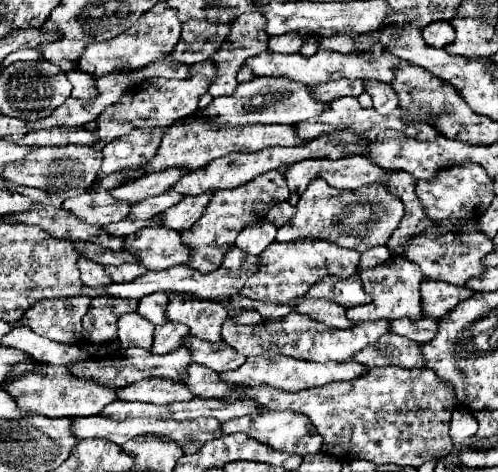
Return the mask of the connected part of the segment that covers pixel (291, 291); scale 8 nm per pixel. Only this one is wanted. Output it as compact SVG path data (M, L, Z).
M305 237L291 243L273 241L260 257L258 272L247 279L241 295L267 303L293 303L295 299L301 299L311 289L311 285L315 285L315 281L323 279L325 275L335 275L339 279L355 275L359 263L357 251L337 247L331 241L323 241L317 237Z

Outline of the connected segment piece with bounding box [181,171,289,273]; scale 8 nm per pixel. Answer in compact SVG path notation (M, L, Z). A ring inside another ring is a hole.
M279 171L263 173L255 181L251 181L251 185L243 185L243 189L215 193L215 197L211 197L211 201L207 203L201 219L191 229L187 229L187 233L181 233L183 245L191 249L191 257L187 265L197 269L199 273L217 271L223 263L227 249L235 245L235 237L239 235L239 231L245 225L265 219L267 215L265 211L269 211L273 205L281 201L287 201L287 197L289 197L289 189L287 189L287 183L283 181L283 173Z

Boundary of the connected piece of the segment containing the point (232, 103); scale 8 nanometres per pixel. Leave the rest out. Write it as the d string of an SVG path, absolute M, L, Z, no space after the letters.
M257 77L247 83L239 83L233 95L225 97L215 97L205 109L199 109L199 117L211 119L217 127L223 125L281 125L281 123L301 123L311 117L317 117L329 107L329 103L321 103L313 97L313 87L295 83L289 77Z

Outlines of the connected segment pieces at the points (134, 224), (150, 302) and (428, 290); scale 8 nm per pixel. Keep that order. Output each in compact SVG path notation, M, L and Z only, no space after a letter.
M155 217L151 221L131 221L131 219L123 219L117 223L111 223L107 227L103 227L105 233L113 235L113 237L127 237L139 229L143 229L143 225L159 225L159 221L155 221Z
M157 291L157 293L143 297L139 301L137 311L145 319L149 319L153 325L163 325L163 323L167 323L167 317L163 313L163 309L167 309L167 303L169 303L169 295L165 291Z
M423 279L421 281L421 305L423 305L423 317L443 317L447 311L451 311L459 301L467 297L467 289L459 285L447 285L445 281L433 281Z

